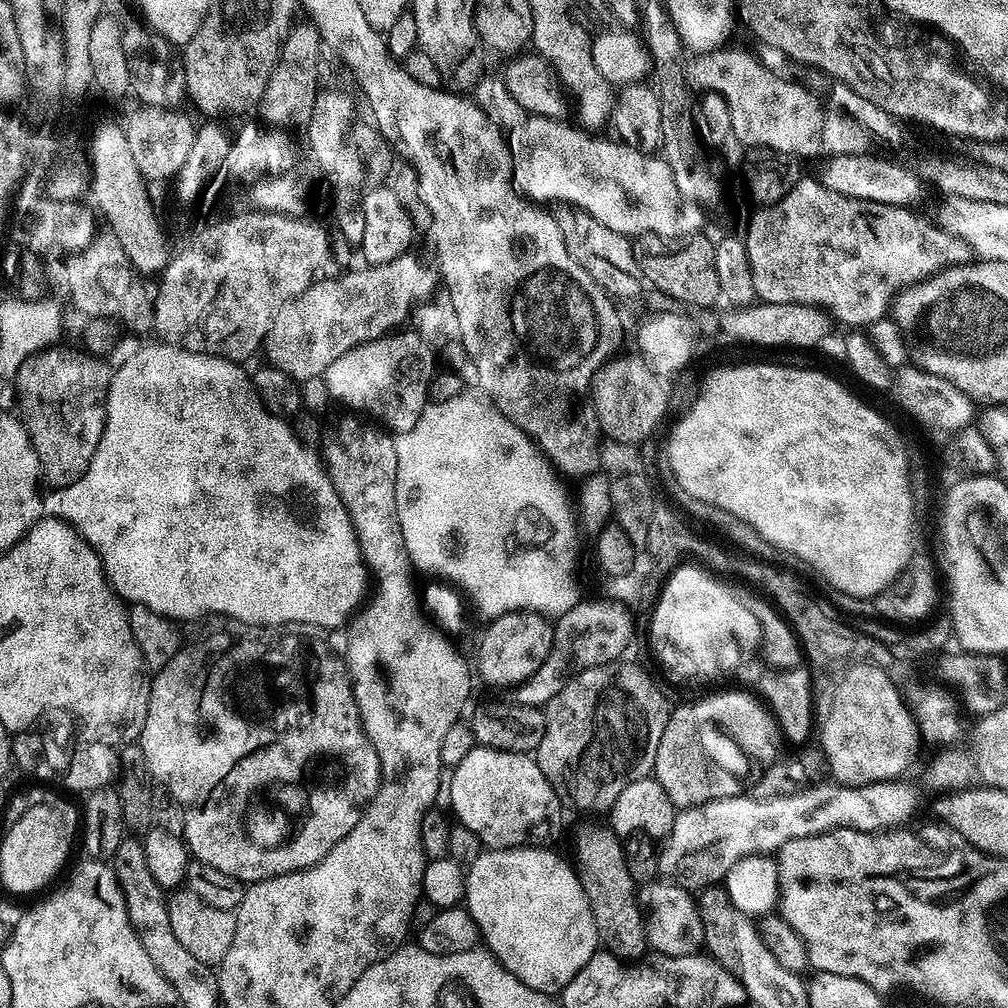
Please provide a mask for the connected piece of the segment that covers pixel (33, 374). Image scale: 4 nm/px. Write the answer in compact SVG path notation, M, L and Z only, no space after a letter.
M53 346L37 352L35 356L17 370L14 383L16 388L16 405L18 419L28 432L28 440L40 463L43 483L59 490L84 473L98 450L98 438L102 438L104 429L104 407L108 401L108 383L112 381L113 369L108 368L107 359L96 354L85 354L83 351L71 352L68 348Z

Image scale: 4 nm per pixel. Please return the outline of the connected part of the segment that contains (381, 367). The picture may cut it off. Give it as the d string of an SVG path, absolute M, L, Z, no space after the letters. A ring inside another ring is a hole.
M409 330L404 340L396 335L400 334L379 336L377 340L367 340L365 344L343 352L330 362L323 377L333 401L341 400L348 407L345 409L360 414L373 412L380 416L379 423L385 429L399 434L410 430L414 422L422 419L421 412L426 403L425 384L433 371L432 363L438 360L438 356L432 353L428 345L431 343L415 331Z

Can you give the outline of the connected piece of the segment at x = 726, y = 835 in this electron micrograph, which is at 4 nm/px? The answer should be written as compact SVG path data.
M899 779L883 780L873 784L854 786L835 782L813 783L803 790L785 796L759 797L755 794L741 794L711 800L693 808L681 808L674 818L674 826L668 831L658 848L658 872L664 878L679 878L681 881L703 886L716 886L724 875L743 856L775 854L788 841L798 837L816 836L831 828L852 828L856 832L883 832L907 825L916 812L916 792Z

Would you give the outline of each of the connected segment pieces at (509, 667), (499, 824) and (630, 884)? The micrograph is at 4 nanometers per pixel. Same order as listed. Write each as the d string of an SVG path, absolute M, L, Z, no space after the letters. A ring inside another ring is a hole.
M507 612L491 617L487 621L484 633L480 636L480 645L476 648L474 668L492 688L511 689L521 684L546 658L552 645L552 629L549 617L538 612Z
M477 746L451 769L450 798L451 815L478 837L485 849L523 848L536 846L552 832L552 823L560 816L560 804L556 801L557 789L542 774L535 759L526 752L507 752L501 748Z
M584 824L576 832L576 858L580 862L580 866L578 864L578 875L581 882L584 884L584 889L586 890L586 898L590 902L590 910L594 914L594 922L596 923L597 928L599 928L600 930L603 943L621 958L639 957L636 955L638 955L639 952L643 950L643 948L646 948L646 924L642 919L642 909L638 901L638 885L636 883L636 880L630 874L630 870L628 869L626 862L624 861L624 844L622 843L621 837L617 836L616 833L612 831L611 827L604 826L604 828L599 828L599 826L596 824Z

